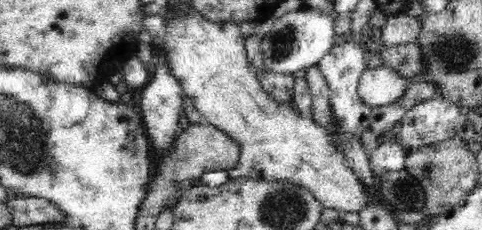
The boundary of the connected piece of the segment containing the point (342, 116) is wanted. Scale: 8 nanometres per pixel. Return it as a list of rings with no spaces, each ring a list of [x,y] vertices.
[[[351,32],[342,34],[344,44],[334,46],[315,66],[324,75],[331,96],[331,121],[329,122],[329,138],[331,146],[338,155],[344,155],[346,144],[350,144],[352,138],[360,138],[361,134],[370,128],[372,107],[365,104],[358,95],[359,81],[362,72],[367,70],[366,52],[364,46],[354,40]]]

